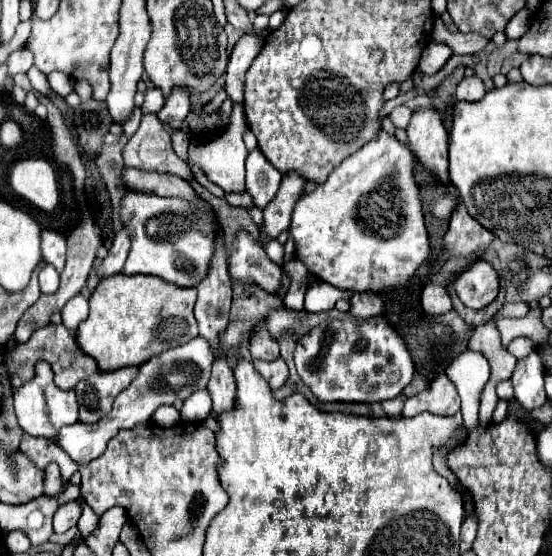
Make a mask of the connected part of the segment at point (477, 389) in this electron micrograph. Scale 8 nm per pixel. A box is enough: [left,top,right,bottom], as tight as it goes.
[445,350,489,432]

